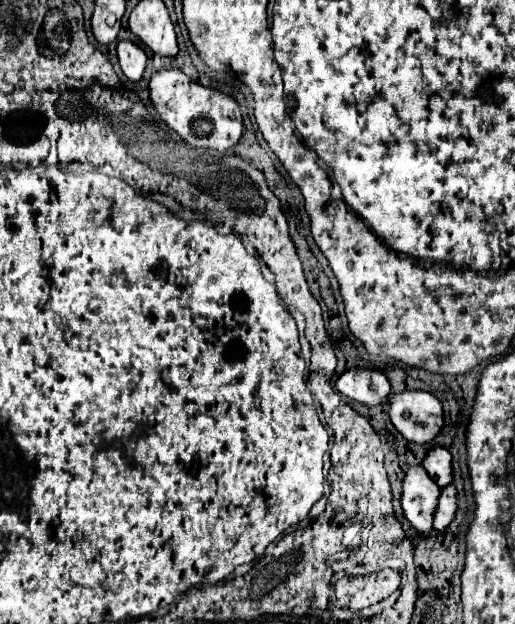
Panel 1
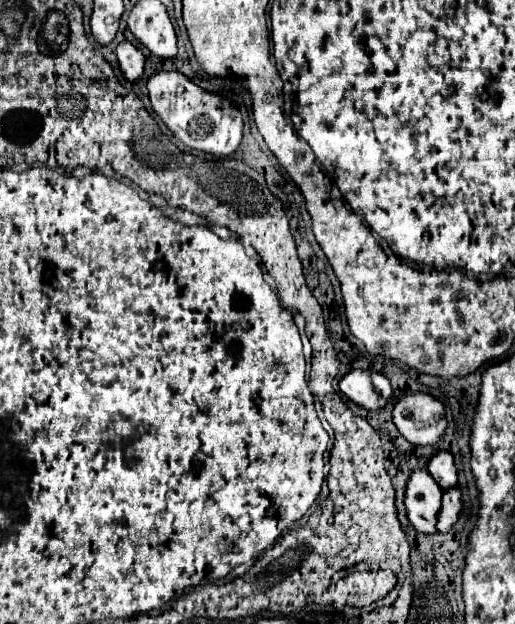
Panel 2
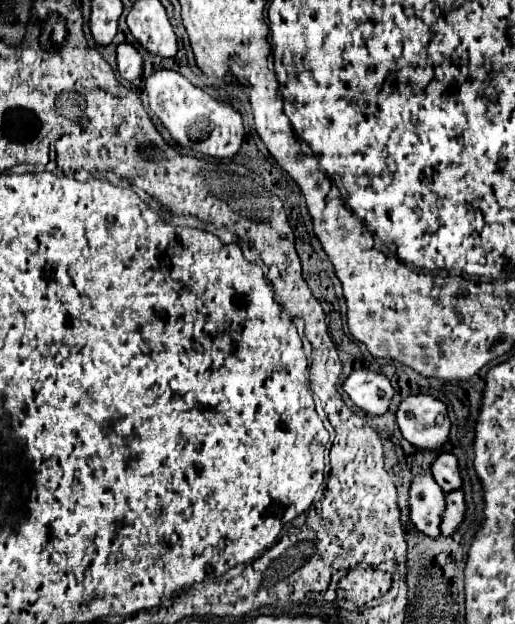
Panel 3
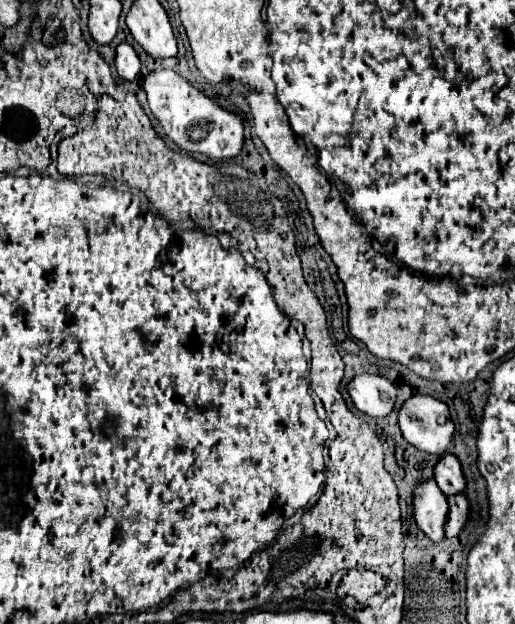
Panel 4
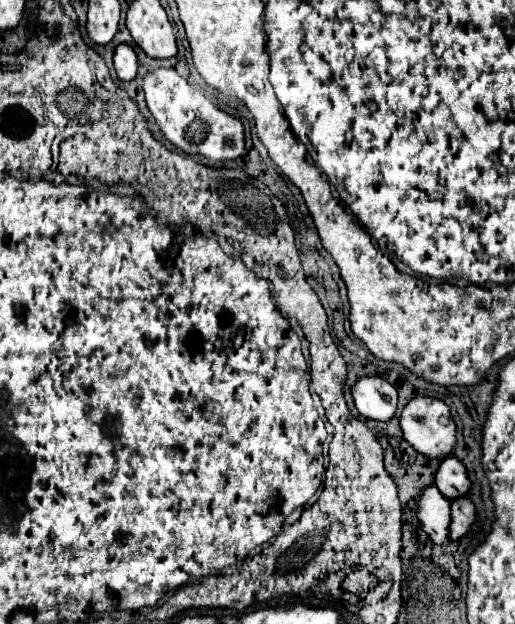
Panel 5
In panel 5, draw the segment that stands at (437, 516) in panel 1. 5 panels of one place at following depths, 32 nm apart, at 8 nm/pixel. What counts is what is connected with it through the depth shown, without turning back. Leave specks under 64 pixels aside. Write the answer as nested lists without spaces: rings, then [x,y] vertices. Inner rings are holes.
[[[466,496],[454,498],[454,500],[450,500],[450,504],[452,504],[452,524],[448,530],[450,530],[450,538],[458,540],[474,524],[476,510],[474,510],[474,504],[470,502],[470,498],[466,498]]]

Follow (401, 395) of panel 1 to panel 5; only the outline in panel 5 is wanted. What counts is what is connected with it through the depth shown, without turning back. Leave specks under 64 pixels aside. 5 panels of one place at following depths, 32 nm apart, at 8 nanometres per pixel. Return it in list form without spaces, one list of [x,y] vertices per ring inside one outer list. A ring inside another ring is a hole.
[[[426,396],[412,398],[400,414],[404,440],[430,458],[442,460],[450,456],[456,444],[456,426],[452,420],[442,424],[442,416],[450,418],[450,408],[442,400]]]

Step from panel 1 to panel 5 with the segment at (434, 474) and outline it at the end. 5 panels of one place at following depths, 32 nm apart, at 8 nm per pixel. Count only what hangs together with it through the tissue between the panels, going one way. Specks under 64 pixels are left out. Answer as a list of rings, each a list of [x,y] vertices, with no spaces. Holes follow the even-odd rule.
[[[448,456],[440,462],[436,470],[436,486],[448,500],[468,494],[470,480],[466,476],[464,464],[456,456]]]

